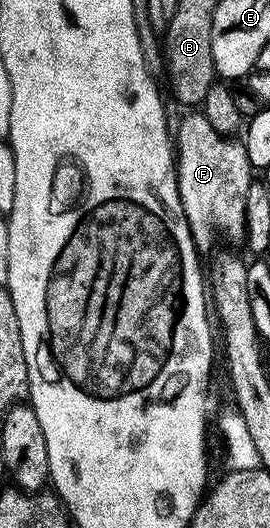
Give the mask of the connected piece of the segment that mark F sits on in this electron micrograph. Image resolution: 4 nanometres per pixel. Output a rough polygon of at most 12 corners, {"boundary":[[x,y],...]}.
{"boundary":[[203,114],[179,123],[179,203],[196,248],[242,240],[253,168]]}

